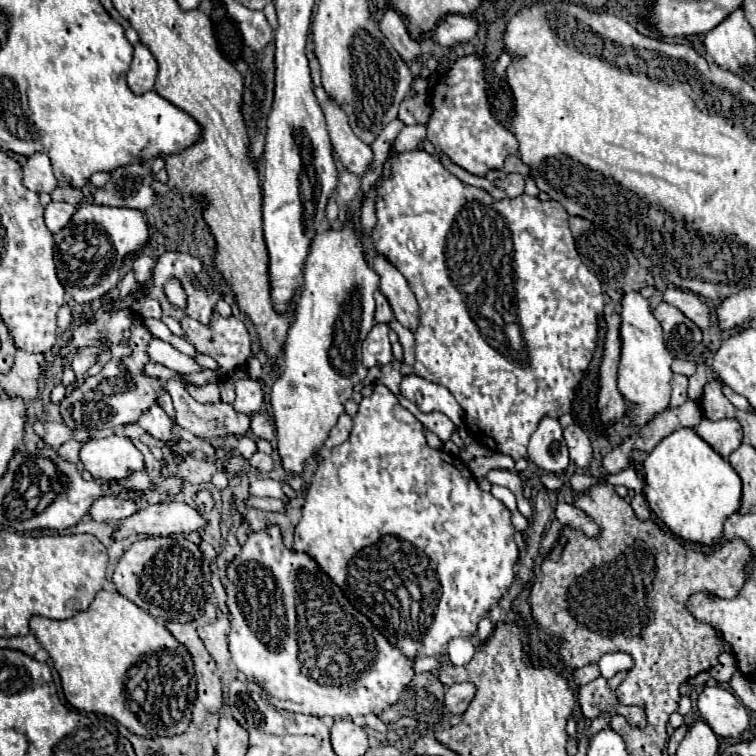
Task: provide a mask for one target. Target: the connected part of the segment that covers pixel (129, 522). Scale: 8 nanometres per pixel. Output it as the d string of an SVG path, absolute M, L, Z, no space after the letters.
M167 501L159 505L147 505L135 515L127 517L117 525L115 539L129 537L131 533L147 533L169 537L177 533L193 533L207 525L207 519L191 505L183 501Z

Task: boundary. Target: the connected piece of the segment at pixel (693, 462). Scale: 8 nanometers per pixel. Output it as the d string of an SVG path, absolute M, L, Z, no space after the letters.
M691 427L667 435L643 461L645 497L651 511L679 537L713 545L721 541L723 521L739 509L741 479Z

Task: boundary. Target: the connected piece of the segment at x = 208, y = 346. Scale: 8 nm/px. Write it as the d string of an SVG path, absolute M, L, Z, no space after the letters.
M213 311L209 325L203 325L201 321L195 321L195 319L189 319L189 317L181 319L179 323L181 323L183 333L185 333L183 339L187 343L191 343L199 353L213 357L217 361L217 365L219 365L219 369L201 369L199 373L183 375L185 381L189 381L189 383L193 383L197 387L203 387L203 385L207 385L207 381L209 383L219 383L225 375L231 375L237 369L237 365L239 365L239 369L245 367L247 357L251 355L251 339L249 339L249 331L243 325L243 321L239 321L235 317L221 317L217 311Z

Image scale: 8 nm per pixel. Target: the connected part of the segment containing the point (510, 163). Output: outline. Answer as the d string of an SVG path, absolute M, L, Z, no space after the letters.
M519 155L507 157L507 161L505 161L505 165L503 165L501 171L505 171L505 173L521 173L521 175L527 175L527 177L531 175L529 167L525 163L521 163L521 157Z

